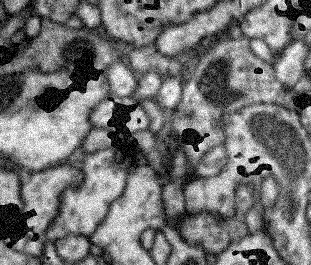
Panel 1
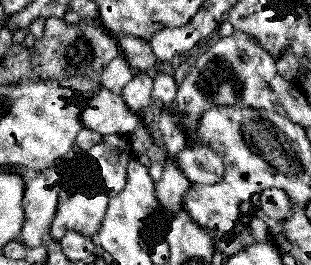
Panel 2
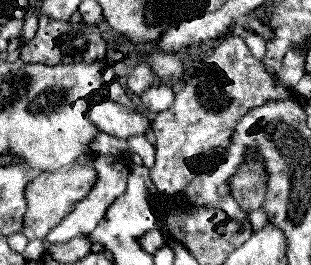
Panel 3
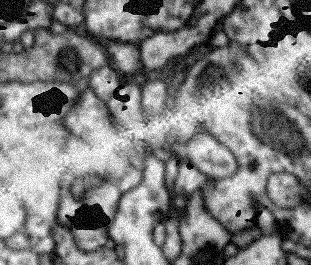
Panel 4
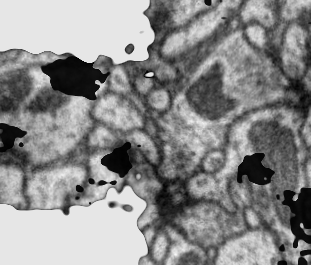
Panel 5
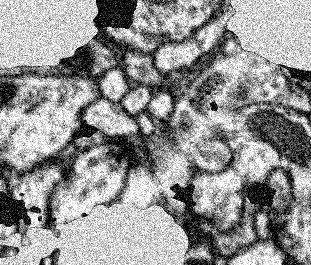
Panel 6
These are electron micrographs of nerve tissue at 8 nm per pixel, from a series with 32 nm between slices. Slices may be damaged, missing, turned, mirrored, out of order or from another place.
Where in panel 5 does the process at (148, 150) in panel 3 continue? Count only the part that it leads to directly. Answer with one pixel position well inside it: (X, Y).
(142, 140)

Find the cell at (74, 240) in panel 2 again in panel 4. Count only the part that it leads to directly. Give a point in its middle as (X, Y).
(88, 237)

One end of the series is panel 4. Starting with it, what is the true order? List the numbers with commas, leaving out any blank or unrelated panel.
4, 2, 6, 1, 5, 3

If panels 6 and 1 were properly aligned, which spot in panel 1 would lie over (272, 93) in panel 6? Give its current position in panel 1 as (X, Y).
(267, 94)

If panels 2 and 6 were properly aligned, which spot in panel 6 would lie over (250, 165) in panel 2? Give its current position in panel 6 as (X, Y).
(256, 148)

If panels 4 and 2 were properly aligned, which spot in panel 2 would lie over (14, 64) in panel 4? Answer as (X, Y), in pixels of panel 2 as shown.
(23, 60)

